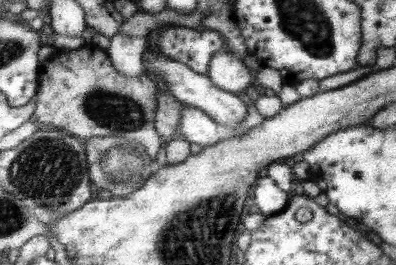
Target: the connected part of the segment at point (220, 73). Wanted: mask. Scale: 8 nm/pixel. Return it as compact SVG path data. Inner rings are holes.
M227 46L212 56L207 76L216 87L234 94L246 92L252 83L250 69Z

